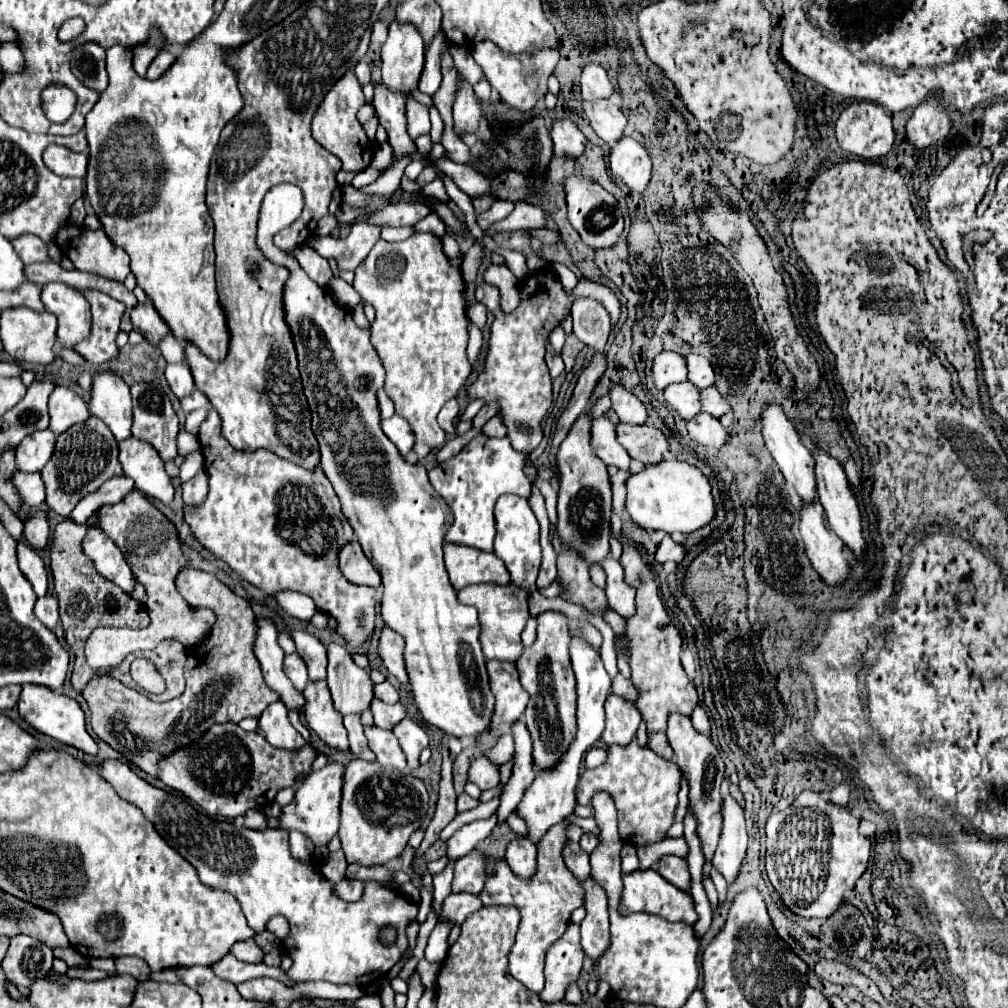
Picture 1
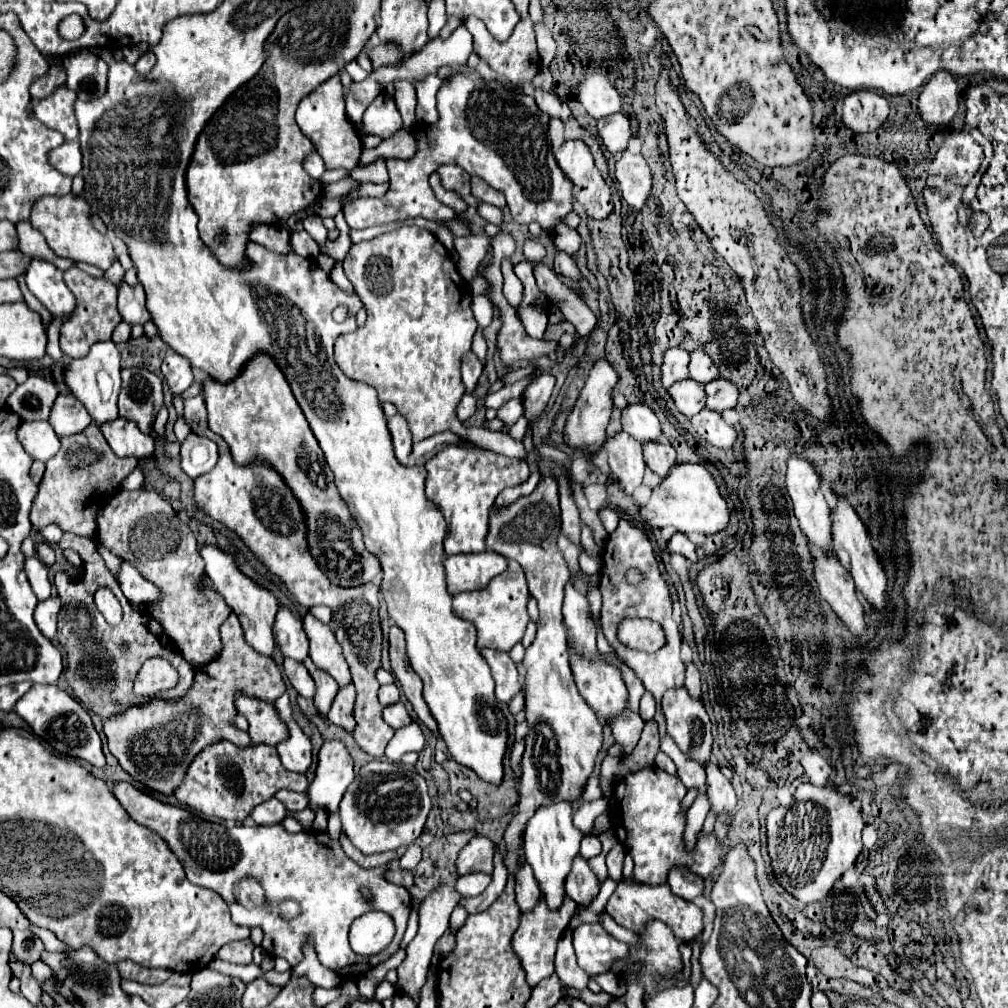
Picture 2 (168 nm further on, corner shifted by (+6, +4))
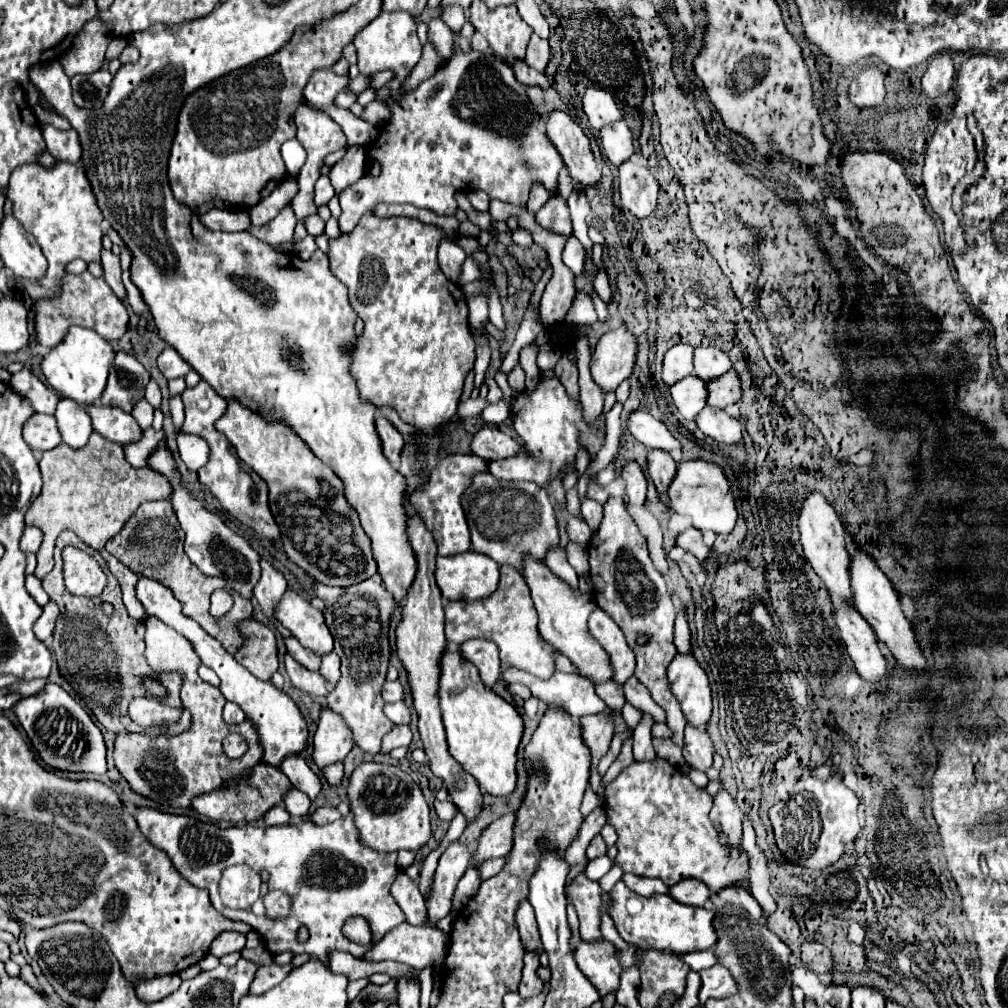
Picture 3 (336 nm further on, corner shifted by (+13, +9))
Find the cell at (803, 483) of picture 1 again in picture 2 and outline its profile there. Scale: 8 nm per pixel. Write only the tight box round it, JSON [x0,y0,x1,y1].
[785,460,831,554]

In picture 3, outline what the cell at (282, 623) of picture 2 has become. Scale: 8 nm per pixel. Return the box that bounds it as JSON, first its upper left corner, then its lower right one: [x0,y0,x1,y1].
[254,557,290,637]

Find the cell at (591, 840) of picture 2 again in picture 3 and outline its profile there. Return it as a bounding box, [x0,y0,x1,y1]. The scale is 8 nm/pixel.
[586,835,608,859]

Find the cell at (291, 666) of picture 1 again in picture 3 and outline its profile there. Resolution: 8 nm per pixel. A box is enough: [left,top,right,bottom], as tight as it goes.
[284,655,332,697]

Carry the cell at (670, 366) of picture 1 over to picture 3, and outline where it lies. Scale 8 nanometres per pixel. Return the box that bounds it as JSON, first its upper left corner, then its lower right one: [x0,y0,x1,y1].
[662,343,694,387]

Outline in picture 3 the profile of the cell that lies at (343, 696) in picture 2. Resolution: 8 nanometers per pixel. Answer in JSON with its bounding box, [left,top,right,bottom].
[320,651,340,685]

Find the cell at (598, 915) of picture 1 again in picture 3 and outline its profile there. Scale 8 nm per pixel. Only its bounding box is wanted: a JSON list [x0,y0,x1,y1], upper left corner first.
[576,941,622,997]

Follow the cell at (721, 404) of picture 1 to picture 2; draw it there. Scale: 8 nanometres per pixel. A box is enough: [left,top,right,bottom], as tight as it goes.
[705,378,739,412]

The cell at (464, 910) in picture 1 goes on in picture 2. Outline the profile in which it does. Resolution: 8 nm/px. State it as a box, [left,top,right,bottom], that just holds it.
[455,872,491,894]

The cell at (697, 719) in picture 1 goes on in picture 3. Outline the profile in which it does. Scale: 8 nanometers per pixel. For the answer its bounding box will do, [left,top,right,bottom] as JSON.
[674,609,690,653]

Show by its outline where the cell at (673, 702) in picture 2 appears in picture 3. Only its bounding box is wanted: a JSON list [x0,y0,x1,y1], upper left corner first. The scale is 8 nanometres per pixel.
[668,653,712,727]

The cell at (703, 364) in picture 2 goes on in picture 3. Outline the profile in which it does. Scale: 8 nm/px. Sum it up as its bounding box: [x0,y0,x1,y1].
[694,347,732,381]

